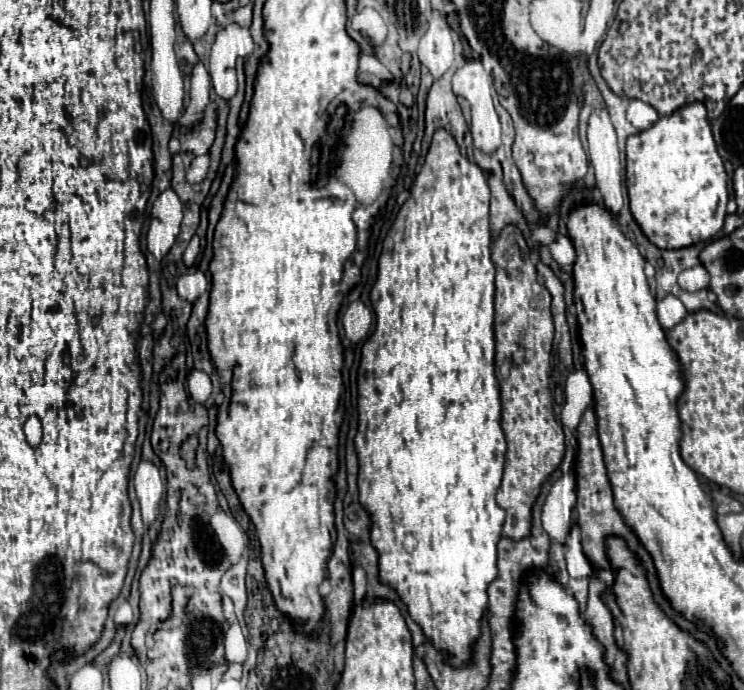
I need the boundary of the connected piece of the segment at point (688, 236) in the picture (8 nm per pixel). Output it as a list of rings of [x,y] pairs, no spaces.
[[[686,103],[678,107],[678,111],[674,111],[672,115],[660,117],[654,127],[630,135],[626,141],[626,161],[630,211],[650,243],[660,249],[682,249],[706,241],[722,229],[728,203],[728,175],[724,169],[724,161],[718,155],[704,103]]]

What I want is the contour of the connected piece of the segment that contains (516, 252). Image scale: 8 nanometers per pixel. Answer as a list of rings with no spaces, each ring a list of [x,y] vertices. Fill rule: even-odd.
[[[506,227],[494,241],[492,263],[496,267],[494,367],[502,395],[502,431],[508,443],[504,477],[496,501],[506,511],[504,535],[512,541],[520,541],[532,533],[532,507],[542,485],[564,459],[564,433],[552,413],[550,393],[550,349],[554,339],[550,313],[552,297],[548,289],[538,283],[530,249],[516,227]],[[514,353],[524,355],[522,365],[512,363]]]

